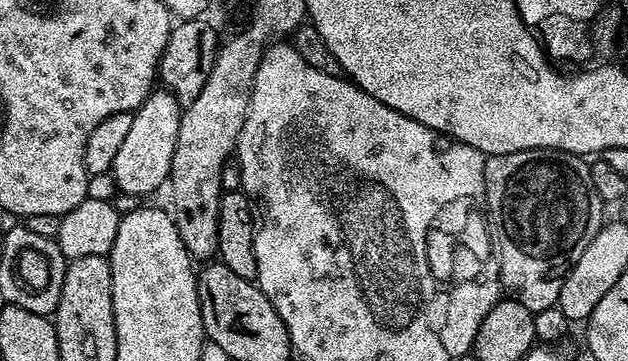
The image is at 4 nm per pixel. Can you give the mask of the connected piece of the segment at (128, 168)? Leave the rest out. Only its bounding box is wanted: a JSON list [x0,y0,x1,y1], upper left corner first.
[109,90,181,196]

